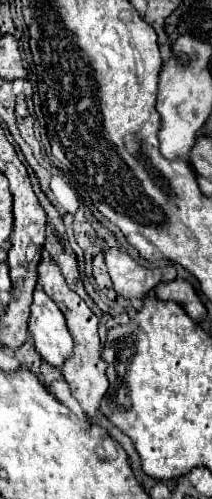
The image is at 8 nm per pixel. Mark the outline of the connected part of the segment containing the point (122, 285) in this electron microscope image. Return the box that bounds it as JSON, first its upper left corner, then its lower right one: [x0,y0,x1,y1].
[105,248,167,298]

